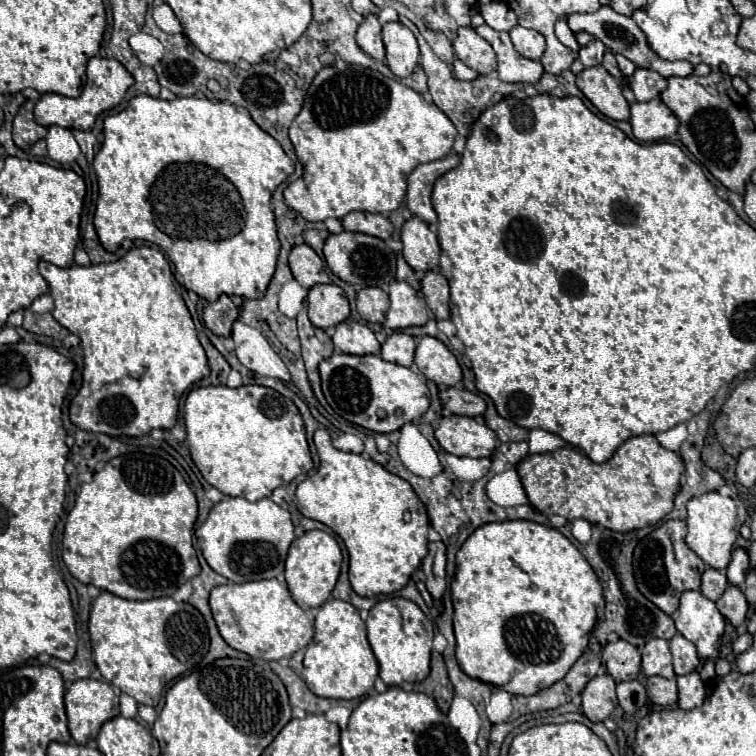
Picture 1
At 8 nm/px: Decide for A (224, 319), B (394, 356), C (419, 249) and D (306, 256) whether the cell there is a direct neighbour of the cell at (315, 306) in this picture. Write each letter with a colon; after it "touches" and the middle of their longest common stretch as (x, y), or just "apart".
A: apart
B: apart
C: apart
D: touches (318, 284)

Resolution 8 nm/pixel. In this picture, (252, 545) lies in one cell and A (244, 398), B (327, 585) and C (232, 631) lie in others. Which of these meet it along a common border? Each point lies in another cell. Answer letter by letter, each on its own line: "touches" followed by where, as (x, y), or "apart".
A: touches (246, 498)
B: touches (286, 556)
C: touches (250, 580)

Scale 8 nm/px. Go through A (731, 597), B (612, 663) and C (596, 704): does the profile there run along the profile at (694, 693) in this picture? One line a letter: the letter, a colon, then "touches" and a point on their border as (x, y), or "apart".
A: apart
B: apart
C: apart

